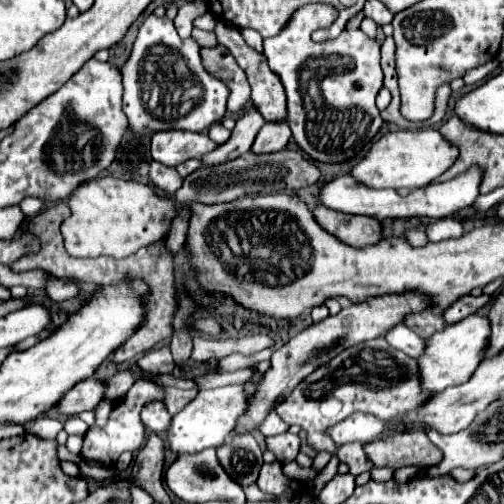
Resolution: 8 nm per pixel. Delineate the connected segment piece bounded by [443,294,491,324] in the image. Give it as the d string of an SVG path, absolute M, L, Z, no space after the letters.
M467 294L467 296L459 298L457 302L453 302L453 304L443 312L443 318L445 318L447 324L455 324L455 322L459 322L459 320L463 320L463 318L479 312L479 310L481 310L485 304L489 304L489 302L491 302L491 296L487 296L487 294L481 294L481 296L477 296L477 298L471 296L471 294Z

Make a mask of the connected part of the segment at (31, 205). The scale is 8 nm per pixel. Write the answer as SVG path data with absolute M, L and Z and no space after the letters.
M25 198L20 204L19 204L22 212L24 215L28 218L35 216L38 214L43 207L42 200L39 200L38 198Z

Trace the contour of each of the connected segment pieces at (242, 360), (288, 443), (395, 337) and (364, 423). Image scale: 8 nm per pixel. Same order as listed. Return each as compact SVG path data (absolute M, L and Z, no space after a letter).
M271 348L262 350L253 356L243 356L239 353L231 354L219 361L219 370L217 373L221 374L234 369L252 368L255 364L258 364L261 361L270 360L271 356Z
M285 432L279 436L269 436L269 438L265 438L265 446L267 446L267 450L271 450L275 454L275 458L281 464L285 464L285 462L295 460L295 456L299 454L299 436L291 434L291 432Z
M399 324L399 328L393 328L393 332L389 332L389 336L385 336L385 338L389 340L389 344L393 344L393 348L405 352L411 358L419 358L425 352L425 340L421 340L405 324Z
M353 414L349 420L343 420L341 424L333 426L333 432L329 434L333 436L333 440L337 440L337 444L355 442L355 440L371 442L383 430L385 430L383 420L375 420L375 416L369 416L369 414Z

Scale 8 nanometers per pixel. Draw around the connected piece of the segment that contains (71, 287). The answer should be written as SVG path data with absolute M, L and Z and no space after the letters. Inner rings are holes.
M49 274L47 282L45 282L45 290L47 290L47 296L49 296L51 300L55 300L55 302L69 300L69 298L77 296L77 292L79 292L77 284L67 282L67 280L59 280L59 278L55 278L53 274Z

